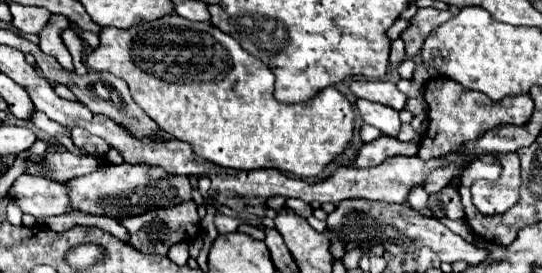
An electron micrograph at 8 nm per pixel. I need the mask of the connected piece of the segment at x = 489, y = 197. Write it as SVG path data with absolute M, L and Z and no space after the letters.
M516 152L494 155L503 165L499 181L479 181L473 185L473 203L483 215L499 215L519 201L519 159Z

